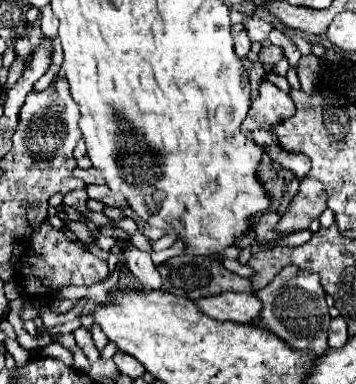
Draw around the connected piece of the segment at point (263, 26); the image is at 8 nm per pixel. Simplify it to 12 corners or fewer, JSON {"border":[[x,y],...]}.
{"border":[[259,17],[245,23],[249,39],[263,43],[273,25]]}

